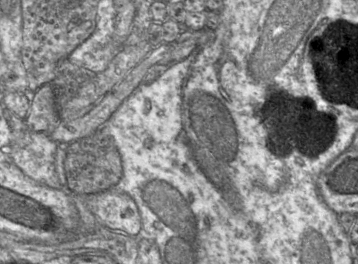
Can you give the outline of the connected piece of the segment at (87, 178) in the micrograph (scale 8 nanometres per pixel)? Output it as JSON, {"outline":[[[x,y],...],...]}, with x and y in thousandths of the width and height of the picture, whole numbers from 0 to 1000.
{"outline":[[[279,485],[260,508],[201,534],[184,549],[182,659],[187,674],[184,720],[229,742],[274,731],[316,712],[338,678],[344,636],[335,580],[302,504],[288,504]]]}

